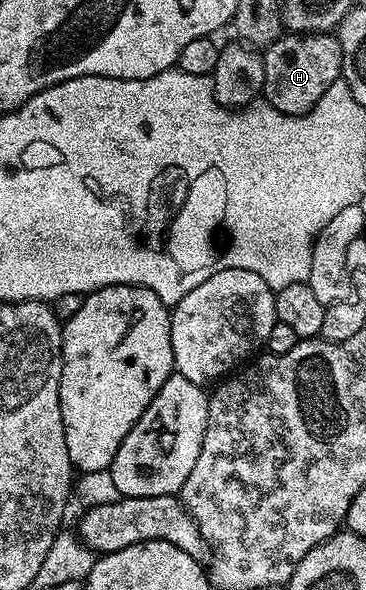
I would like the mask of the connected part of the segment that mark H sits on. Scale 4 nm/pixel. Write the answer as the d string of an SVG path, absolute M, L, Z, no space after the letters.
M332 32L328 33L290 33L277 38L264 50L265 82L261 88L264 100L271 107L287 115L303 115L310 111L323 99L323 91L331 87L331 83L342 80L341 76L341 44Z

